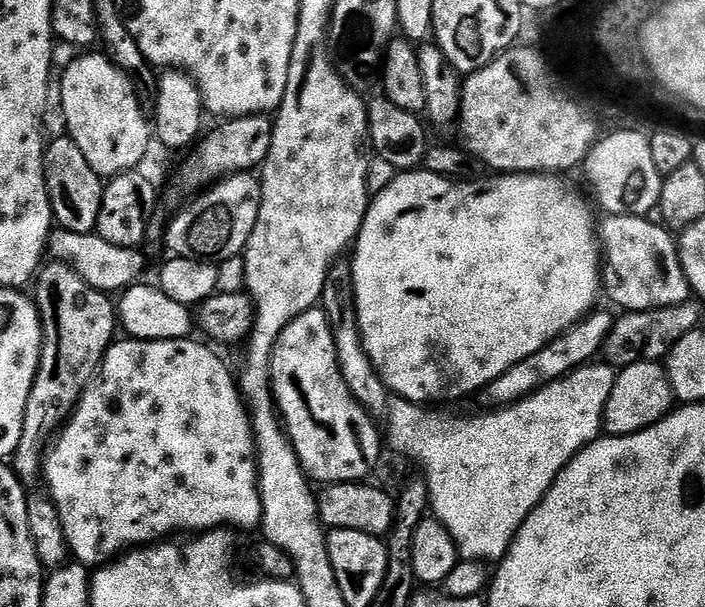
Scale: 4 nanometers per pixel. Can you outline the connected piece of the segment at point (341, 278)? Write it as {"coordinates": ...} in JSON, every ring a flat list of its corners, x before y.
{"coordinates":[[337,258,330,266,324,283,322,307,332,327,332,337,338,354,338,366,342,370,342,378,346,382,346,386,350,386,356,400,363,405,367,412,376,418,383,417,388,411,390,393,388,387,382,382,382,378,376,373,376,367,370,362,370,354,366,354,364,349,364,339,358,326,352,265,347,259]]}

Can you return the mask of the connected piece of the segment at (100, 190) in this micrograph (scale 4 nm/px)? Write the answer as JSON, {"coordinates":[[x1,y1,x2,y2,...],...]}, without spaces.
{"coordinates":[[61,134,53,144,51,141,45,147,44,177,55,223,78,234,95,233,98,210,102,210,105,181,90,166,90,162,86,162,82,150,78,150,71,136]]}

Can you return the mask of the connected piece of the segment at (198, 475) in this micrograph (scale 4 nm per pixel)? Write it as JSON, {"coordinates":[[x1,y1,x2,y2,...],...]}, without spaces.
{"coordinates":[[131,338,117,339,108,347,108,352,104,355,104,362,100,365,98,375,93,383,88,385,88,389,84,392,84,397,80,399,76,405,75,412,72,413,68,423,64,426,62,433,59,435,60,442,51,449,50,455,46,460,46,480,48,476,48,488,52,491,52,500,56,503,56,512,60,515,60,528,64,531,64,540,68,543,68,548,73,552,75,559,85,566,104,566,109,562,117,559,121,554,127,553,129,550,140,550,145,546,155,545,157,542,163,541,171,532,192,532,188,534,205,534,213,530,224,530,232,528,252,528,261,523,262,513,260,511,260,482,258,479,258,463,256,461,256,439,252,436,252,417,244,403,244,398,240,394,237,377,232,376,232,372,226,365,220,361,220,356,216,352,211,352,207,348,207,343,199,344,196,338,187,340,134,340]]}

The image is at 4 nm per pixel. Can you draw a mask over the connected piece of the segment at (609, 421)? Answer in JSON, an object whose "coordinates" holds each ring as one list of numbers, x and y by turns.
{"coordinates":[[640,360,619,369,614,390,610,390,610,398,604,407,602,428,610,436,629,436,657,424,673,408,672,383,668,380,667,367,655,360]]}

